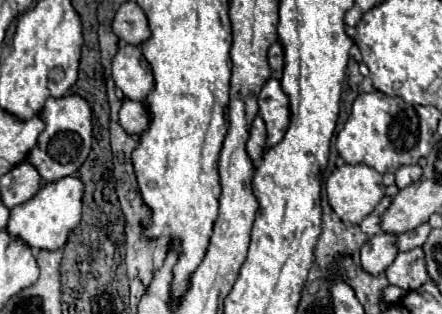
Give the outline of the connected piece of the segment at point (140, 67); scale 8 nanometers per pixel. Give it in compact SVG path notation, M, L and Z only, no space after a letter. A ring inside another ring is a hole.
M121 44L113 58L113 80L129 100L145 100L153 90L153 72L139 46Z

